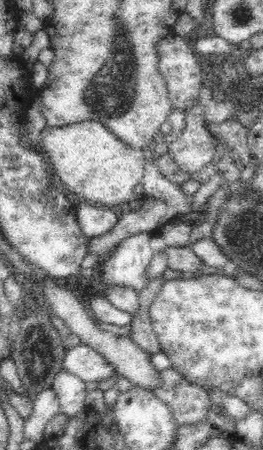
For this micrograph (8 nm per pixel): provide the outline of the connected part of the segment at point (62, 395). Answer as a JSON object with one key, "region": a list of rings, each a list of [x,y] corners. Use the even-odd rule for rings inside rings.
{"region":[[[65,371],[56,374],[52,390],[59,403],[62,421],[88,409],[86,384],[74,375]]]}

